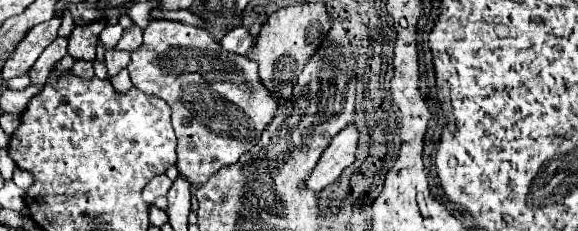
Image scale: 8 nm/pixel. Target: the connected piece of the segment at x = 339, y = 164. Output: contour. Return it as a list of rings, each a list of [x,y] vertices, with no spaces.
[[[346,125],[320,157],[318,167],[314,167],[308,179],[308,187],[312,187],[312,191],[322,191],[326,185],[332,185],[340,177],[340,173],[356,161],[358,141],[360,133],[356,125]]]

